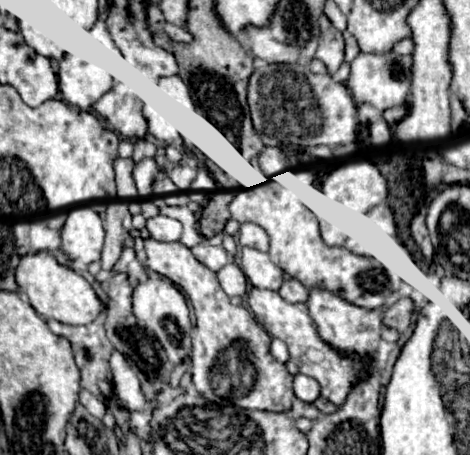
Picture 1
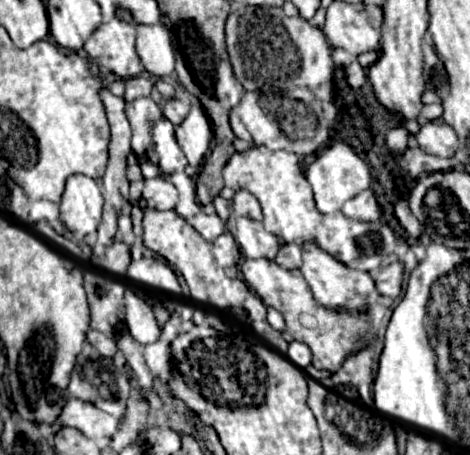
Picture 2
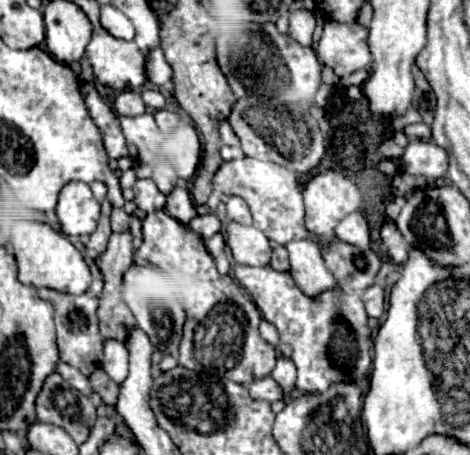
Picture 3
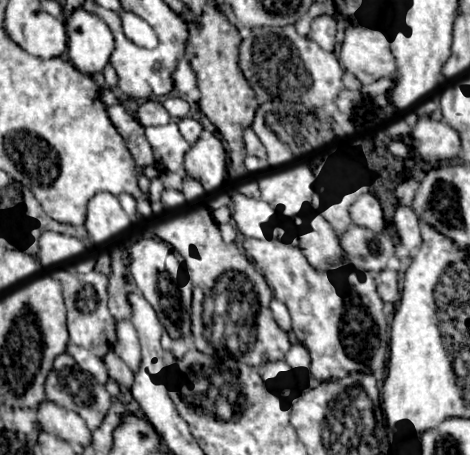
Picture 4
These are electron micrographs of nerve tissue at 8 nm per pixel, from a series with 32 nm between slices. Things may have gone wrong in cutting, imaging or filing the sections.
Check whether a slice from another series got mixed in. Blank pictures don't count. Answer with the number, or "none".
none

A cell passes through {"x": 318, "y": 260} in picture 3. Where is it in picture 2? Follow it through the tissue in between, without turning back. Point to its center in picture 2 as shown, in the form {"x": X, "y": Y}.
{"x": 340, "y": 288}

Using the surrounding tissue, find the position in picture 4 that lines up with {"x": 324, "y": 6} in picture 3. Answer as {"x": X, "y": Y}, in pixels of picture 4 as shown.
{"x": 345, "y": 9}

